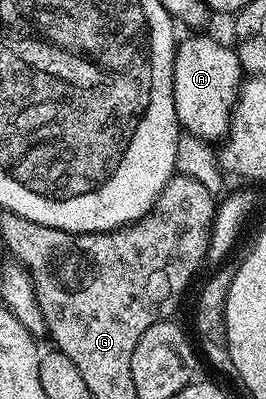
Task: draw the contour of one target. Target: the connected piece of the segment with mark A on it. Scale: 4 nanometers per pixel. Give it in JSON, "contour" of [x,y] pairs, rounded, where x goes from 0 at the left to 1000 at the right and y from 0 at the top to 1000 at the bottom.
{"contour":[[[759,80],[741,85],[752,85],[741,95],[707,95],[695,105],[688,98],[662,118],[662,148],[647,163],[654,271],[662,298],[695,328],[767,356],[812,361],[853,348],[910,213],[910,173],[891,128],[868,113],[838,115],[820,98],[774,95]]]}

